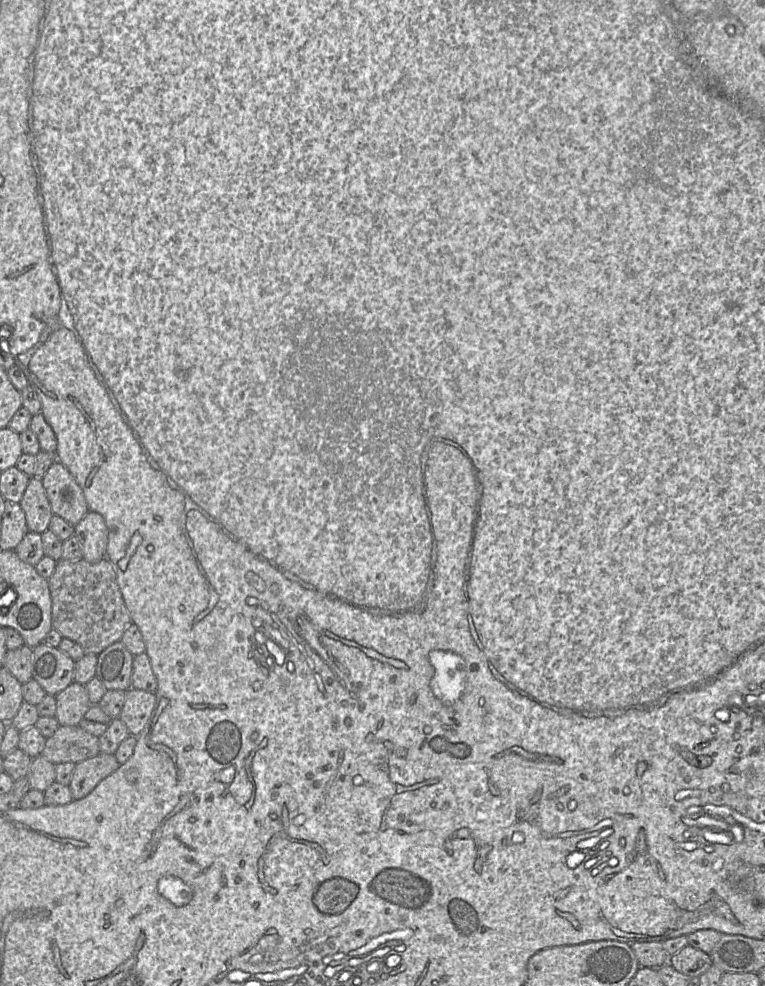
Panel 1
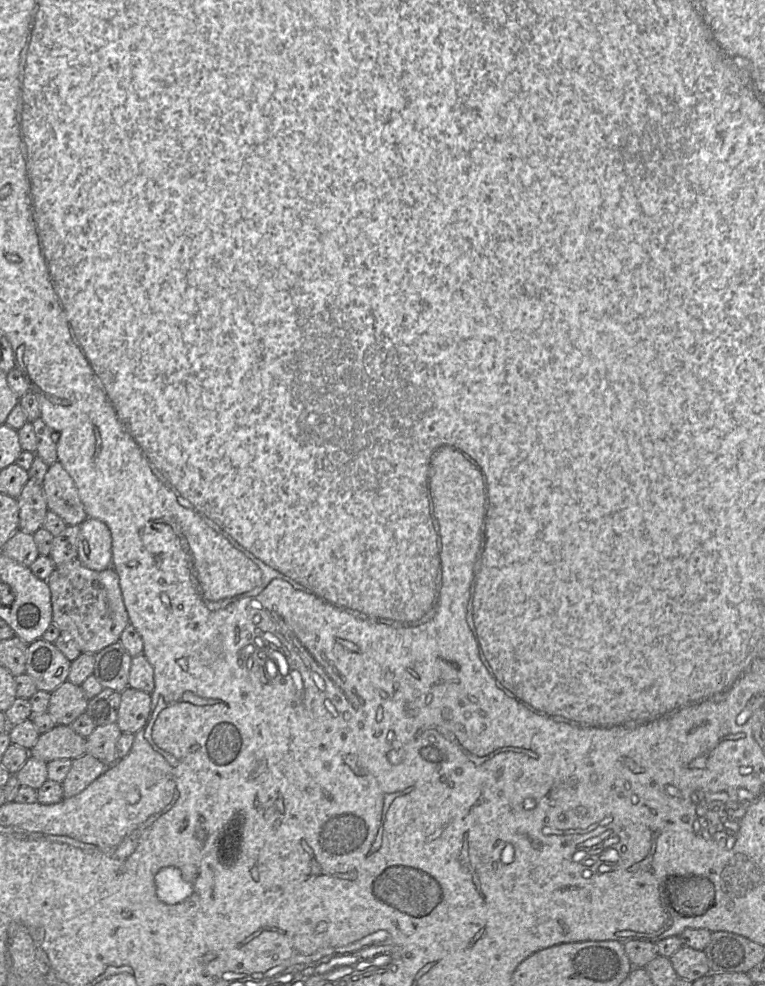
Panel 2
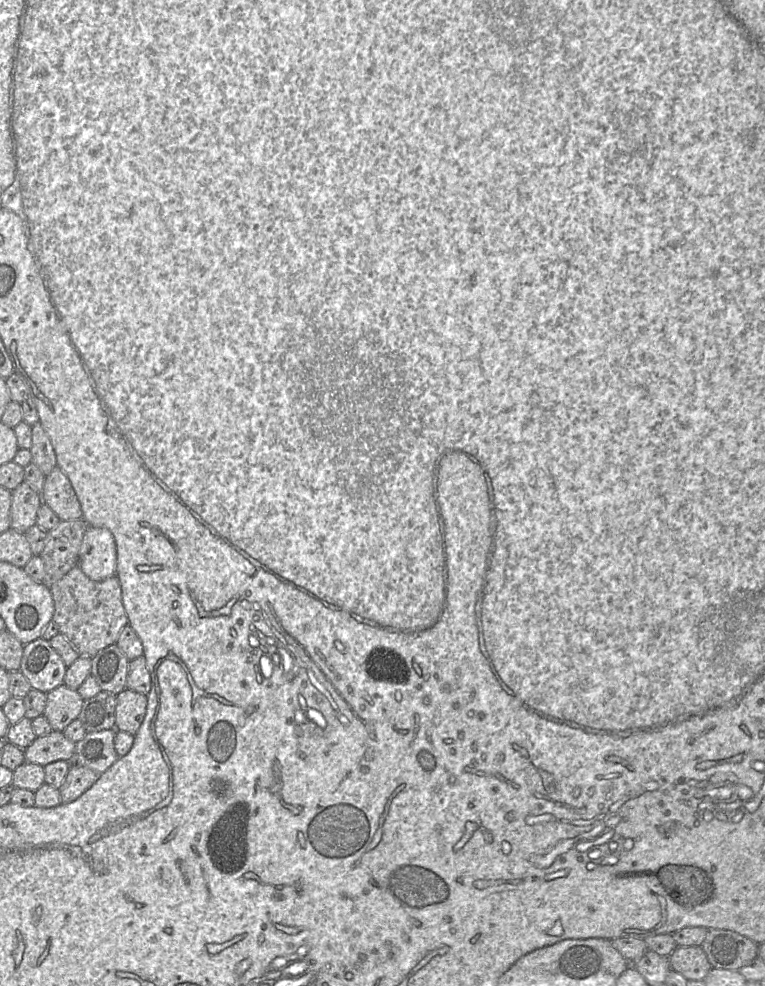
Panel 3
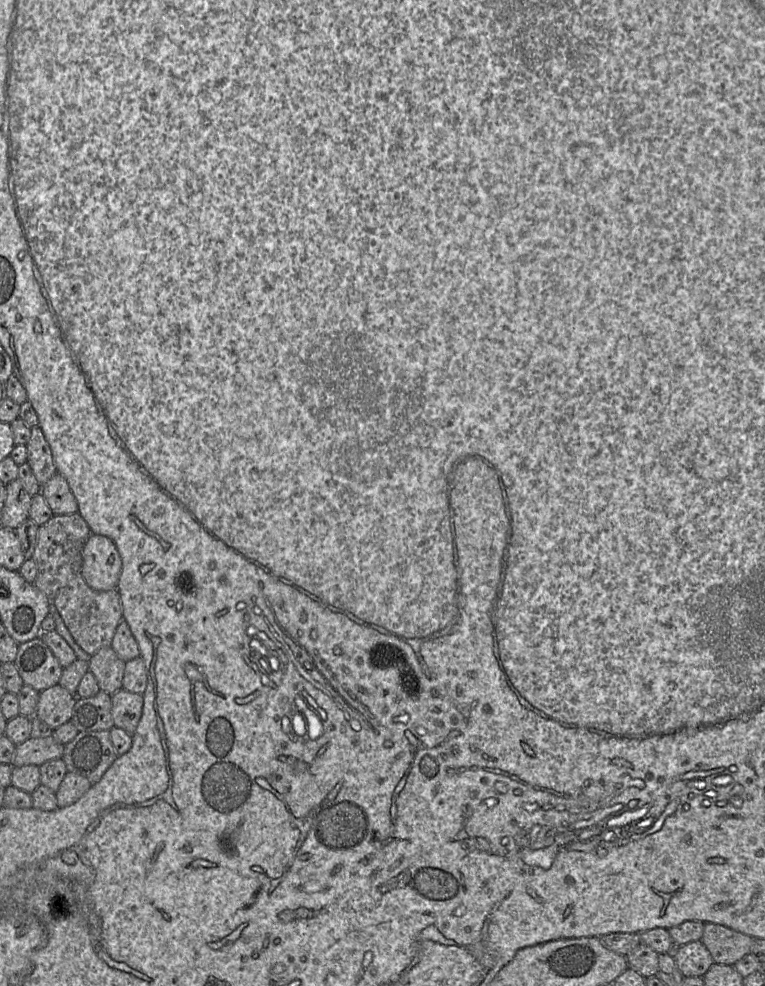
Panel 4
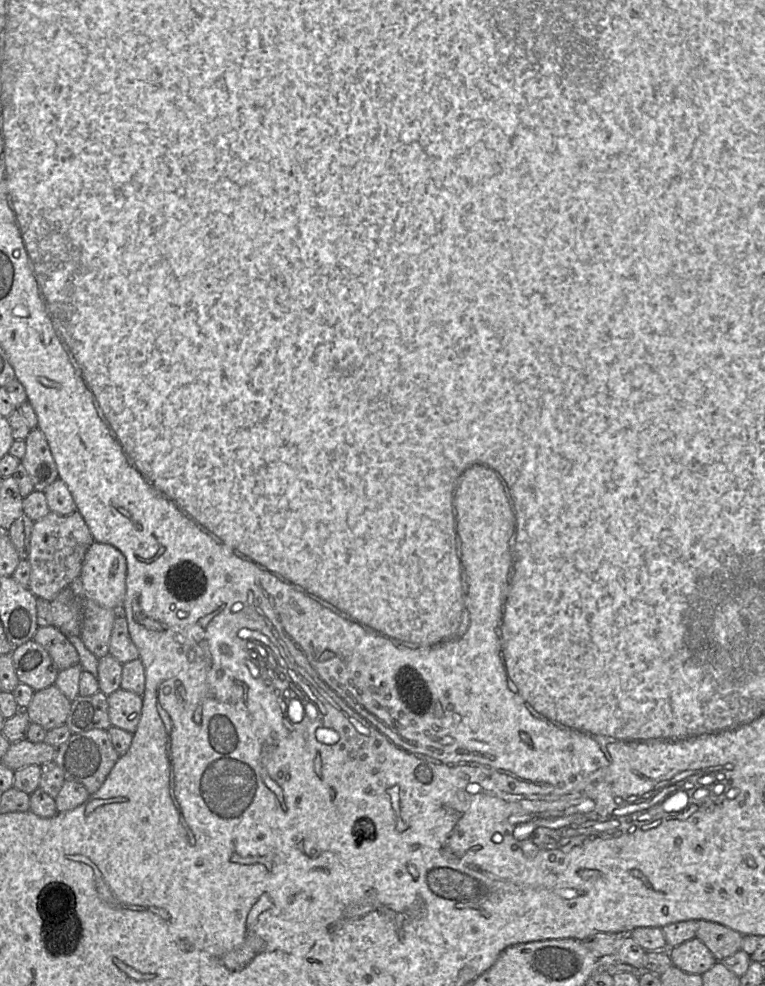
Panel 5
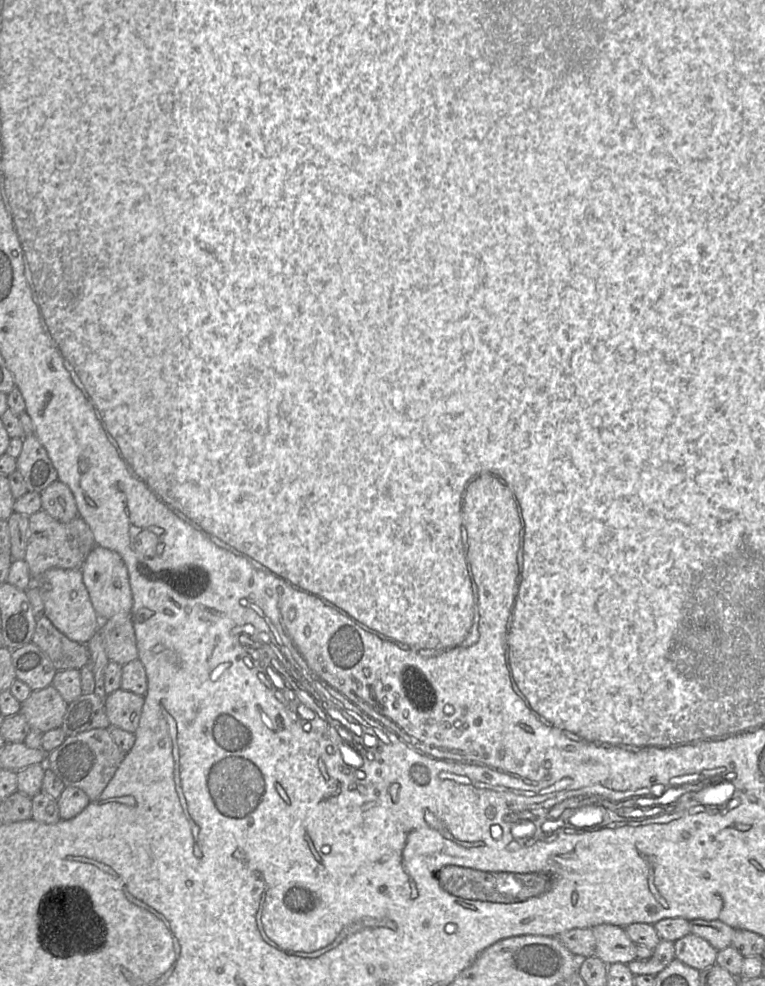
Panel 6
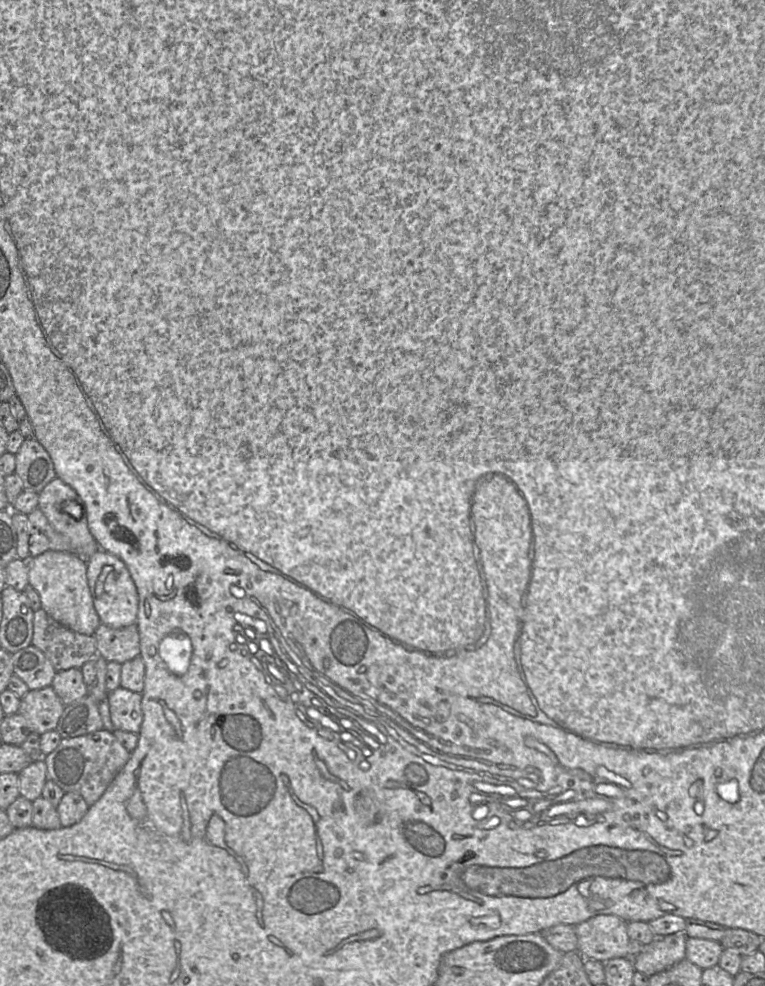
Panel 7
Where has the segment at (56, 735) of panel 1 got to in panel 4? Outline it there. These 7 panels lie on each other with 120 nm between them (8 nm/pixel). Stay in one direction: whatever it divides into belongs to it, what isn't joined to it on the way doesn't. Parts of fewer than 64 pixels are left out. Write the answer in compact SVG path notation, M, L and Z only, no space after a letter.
M53 731L45 737L30 737L23 743L16 745L11 765L12 767L41 766L47 761L62 758L64 746L54 738Z

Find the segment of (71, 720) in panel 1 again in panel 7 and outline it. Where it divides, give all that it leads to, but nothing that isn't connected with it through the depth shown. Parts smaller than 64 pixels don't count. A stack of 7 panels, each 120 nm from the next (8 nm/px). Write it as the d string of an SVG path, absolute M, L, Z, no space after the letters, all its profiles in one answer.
M52 686L28 690L21 698L19 713L24 717L30 732L42 735L56 730L65 705Z

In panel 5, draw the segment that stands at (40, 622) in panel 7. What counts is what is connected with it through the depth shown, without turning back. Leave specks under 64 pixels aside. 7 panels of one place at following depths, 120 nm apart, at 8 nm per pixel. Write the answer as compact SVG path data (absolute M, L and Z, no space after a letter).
M38 626L32 640L47 651L59 671L79 665L77 650L55 626Z

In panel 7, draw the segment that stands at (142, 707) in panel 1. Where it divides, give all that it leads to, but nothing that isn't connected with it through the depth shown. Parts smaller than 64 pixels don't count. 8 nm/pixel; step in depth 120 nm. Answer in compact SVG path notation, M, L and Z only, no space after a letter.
M118 687L108 693L108 702L114 729L139 735L143 721L141 693Z

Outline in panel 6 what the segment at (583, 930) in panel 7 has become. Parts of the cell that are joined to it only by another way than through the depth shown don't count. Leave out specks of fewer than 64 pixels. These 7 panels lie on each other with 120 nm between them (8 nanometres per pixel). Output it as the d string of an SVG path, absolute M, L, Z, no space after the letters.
M599 924L591 929L596 939L595 956L603 962L627 964L636 959L636 944L628 937L624 927Z

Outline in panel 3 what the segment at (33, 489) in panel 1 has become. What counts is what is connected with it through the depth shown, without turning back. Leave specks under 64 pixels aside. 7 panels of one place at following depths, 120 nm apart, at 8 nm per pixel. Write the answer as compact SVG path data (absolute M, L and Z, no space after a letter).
M23 481L12 492L10 507L10 528L25 533L36 525L37 512L42 504L39 492Z

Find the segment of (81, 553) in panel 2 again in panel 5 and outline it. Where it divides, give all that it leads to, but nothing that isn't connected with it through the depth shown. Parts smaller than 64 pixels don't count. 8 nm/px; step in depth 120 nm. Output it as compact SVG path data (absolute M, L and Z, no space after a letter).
M93 541L83 560L80 581L87 597L121 613L126 595L127 561L118 548Z

